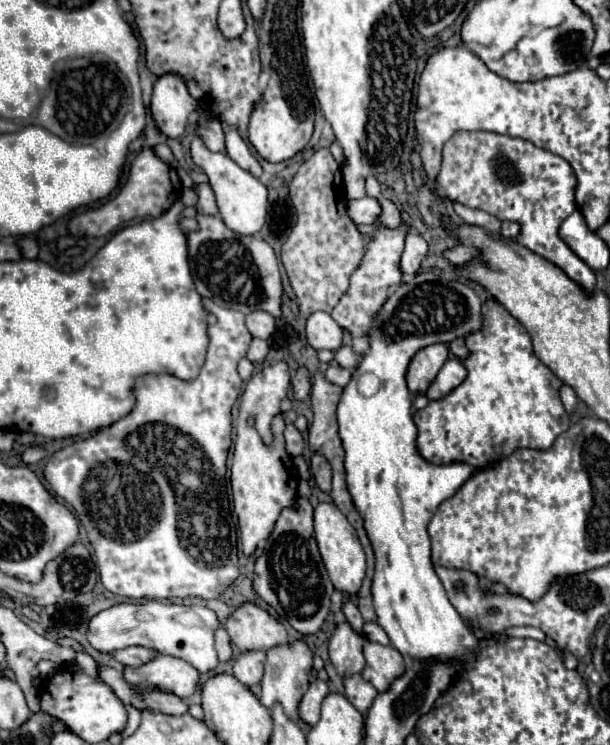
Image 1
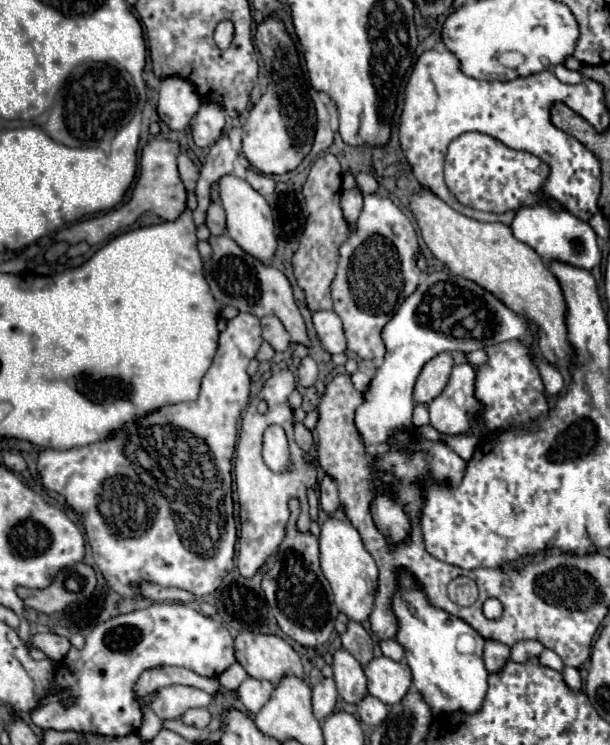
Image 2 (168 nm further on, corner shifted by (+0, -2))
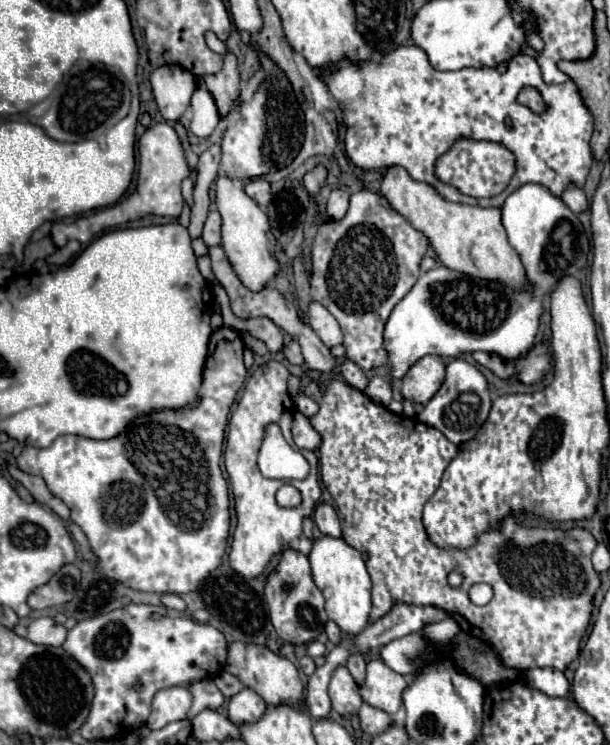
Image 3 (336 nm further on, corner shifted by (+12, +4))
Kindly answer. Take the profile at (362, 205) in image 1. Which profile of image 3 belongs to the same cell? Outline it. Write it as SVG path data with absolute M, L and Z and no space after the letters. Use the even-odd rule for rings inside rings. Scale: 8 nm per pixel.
M360 190L350 196L350 208L342 220L326 220L318 226L312 242L312 276L310 296L312 300L326 306L326 310L338 320L344 334L346 356L364 370L384 366L388 352L382 348L384 324L390 318L394 306L410 292L420 276L420 260L428 250L428 238L416 230L402 214L398 214L386 198L380 194Z

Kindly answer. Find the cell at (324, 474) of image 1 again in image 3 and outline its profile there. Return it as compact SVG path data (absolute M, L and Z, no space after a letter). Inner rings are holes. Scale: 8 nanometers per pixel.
M320 504L320 506L314 510L314 522L316 522L316 526L320 528L320 532L322 532L324 536L342 538L340 522L338 522L338 516L336 516L336 512L334 512L332 506Z

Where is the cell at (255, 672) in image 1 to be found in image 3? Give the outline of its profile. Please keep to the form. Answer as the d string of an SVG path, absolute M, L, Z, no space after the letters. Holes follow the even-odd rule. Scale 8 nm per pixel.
M244 688L242 692L238 692L236 696L230 698L228 712L230 712L230 720L236 726L244 726L244 724L258 722L266 712L266 704L250 688Z

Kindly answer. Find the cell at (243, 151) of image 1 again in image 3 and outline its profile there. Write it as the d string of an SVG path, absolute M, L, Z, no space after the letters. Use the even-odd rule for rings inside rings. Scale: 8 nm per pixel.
M256 178L256 180L250 180L246 184L246 194L258 202L260 206L268 206L268 202L272 202L272 192L270 192L270 184L264 180L264 178Z

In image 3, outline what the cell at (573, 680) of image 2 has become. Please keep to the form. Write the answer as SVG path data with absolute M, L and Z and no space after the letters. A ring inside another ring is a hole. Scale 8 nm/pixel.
M554 668L528 670L524 674L524 680L534 690L540 690L546 696L552 696L552 698L562 698L562 696L568 694L568 680L566 680L564 672L554 670Z

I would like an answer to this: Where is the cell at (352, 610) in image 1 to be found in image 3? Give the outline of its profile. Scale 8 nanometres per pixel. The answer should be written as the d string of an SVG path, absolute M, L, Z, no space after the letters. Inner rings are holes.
M352 654L350 660L348 660L348 664L346 664L346 668L352 674L352 678L358 682L358 686L362 686L364 684L364 674L366 674L366 662L364 662L364 658L360 654Z

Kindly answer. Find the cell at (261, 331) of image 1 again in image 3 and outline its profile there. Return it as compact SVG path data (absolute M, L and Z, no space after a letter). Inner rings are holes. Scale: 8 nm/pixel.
M224 316L224 322L226 324L230 322L228 324L230 328L238 326L238 330L250 332L254 338L260 338L268 346L268 350L272 354L276 354L276 352L282 350L282 340L284 340L282 330L270 318L248 318L248 320L240 320L236 316L230 316L230 320L228 320L228 316Z

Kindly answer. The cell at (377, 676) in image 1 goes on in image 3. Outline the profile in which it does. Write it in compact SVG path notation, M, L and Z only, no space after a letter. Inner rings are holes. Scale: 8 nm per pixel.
M370 660L366 670L366 682L360 688L362 700L378 710L396 714L402 704L402 692L408 686L406 678L390 670L382 660Z

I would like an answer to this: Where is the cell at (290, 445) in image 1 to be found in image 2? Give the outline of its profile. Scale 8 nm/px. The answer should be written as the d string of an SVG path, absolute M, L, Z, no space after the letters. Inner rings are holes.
M294 424L294 440L300 446L302 452L308 452L314 446L314 436L310 430L306 430L302 424Z

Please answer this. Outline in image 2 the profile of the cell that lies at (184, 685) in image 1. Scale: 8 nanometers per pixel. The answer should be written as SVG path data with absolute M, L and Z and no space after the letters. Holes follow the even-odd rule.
M174 684L172 688L160 688L154 692L150 700L150 708L156 716L164 718L180 718L188 708L206 708L210 704L210 696L200 692L200 688Z

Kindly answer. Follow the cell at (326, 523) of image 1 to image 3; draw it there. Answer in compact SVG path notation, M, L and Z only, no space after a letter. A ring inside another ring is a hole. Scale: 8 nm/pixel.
M320 536L314 540L308 558L310 558L314 582L326 598L328 618L336 622L344 634L352 634L352 636L360 634L370 624L370 610L372 610L372 600L370 600L372 582L360 552L348 546L342 538Z

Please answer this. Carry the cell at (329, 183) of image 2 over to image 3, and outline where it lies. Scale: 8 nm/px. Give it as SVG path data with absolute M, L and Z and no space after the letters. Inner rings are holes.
M318 166L314 172L306 174L306 178L304 178L304 186L306 186L310 192L316 192L316 190L324 184L324 180L326 180L326 170L324 170L322 166Z

